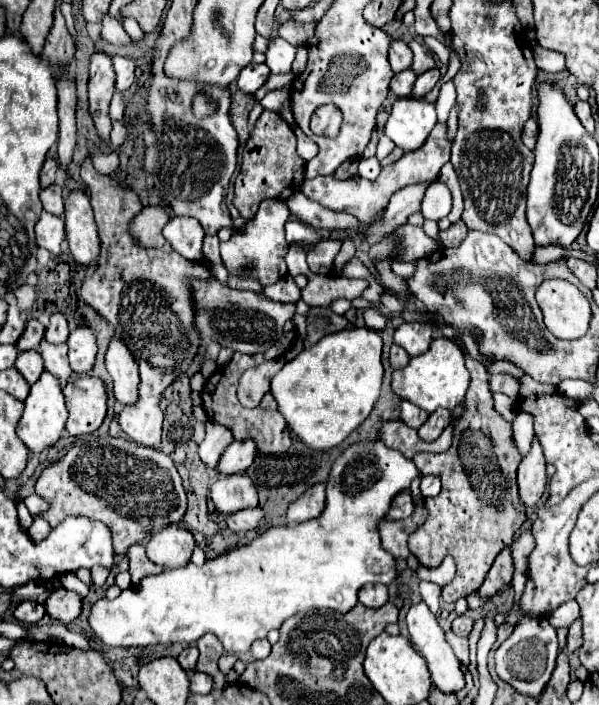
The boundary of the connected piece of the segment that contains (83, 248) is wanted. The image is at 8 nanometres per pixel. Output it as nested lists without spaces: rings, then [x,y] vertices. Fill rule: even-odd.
[[[70,191],[66,197],[66,235],[76,263],[84,267],[98,263],[100,237],[88,193],[84,191]]]

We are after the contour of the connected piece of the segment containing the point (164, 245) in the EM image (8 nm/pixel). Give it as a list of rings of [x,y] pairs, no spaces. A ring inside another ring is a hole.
[[[148,205],[132,219],[130,235],[140,247],[172,251],[172,247],[162,235],[162,230],[169,220],[170,209],[166,205]]]

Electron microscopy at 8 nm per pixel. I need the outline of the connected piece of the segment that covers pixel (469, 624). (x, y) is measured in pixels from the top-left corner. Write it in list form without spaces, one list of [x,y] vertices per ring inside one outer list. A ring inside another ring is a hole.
[[[461,616],[455,619],[452,622],[452,631],[454,633],[467,637],[469,633],[472,631],[472,627],[474,627],[474,619],[470,619],[470,617]]]

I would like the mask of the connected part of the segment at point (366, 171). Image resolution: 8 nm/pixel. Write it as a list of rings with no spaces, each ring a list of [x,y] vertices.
[[[370,157],[370,159],[360,159],[360,165],[358,165],[358,173],[366,179],[376,179],[380,175],[380,161],[376,157]]]

